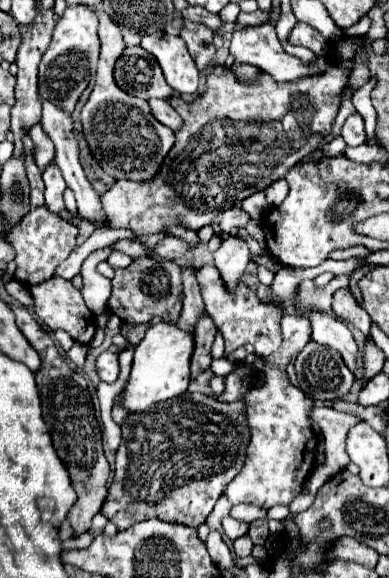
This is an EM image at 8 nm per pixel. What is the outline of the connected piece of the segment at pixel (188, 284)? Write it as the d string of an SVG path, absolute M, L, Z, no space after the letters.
M185 266L181 270L183 270L183 312L181 312L181 318L177 320L177 326L185 332L193 332L195 324L205 314L205 306L199 294L199 284L195 282L195 276L191 274L191 270L195 268Z

